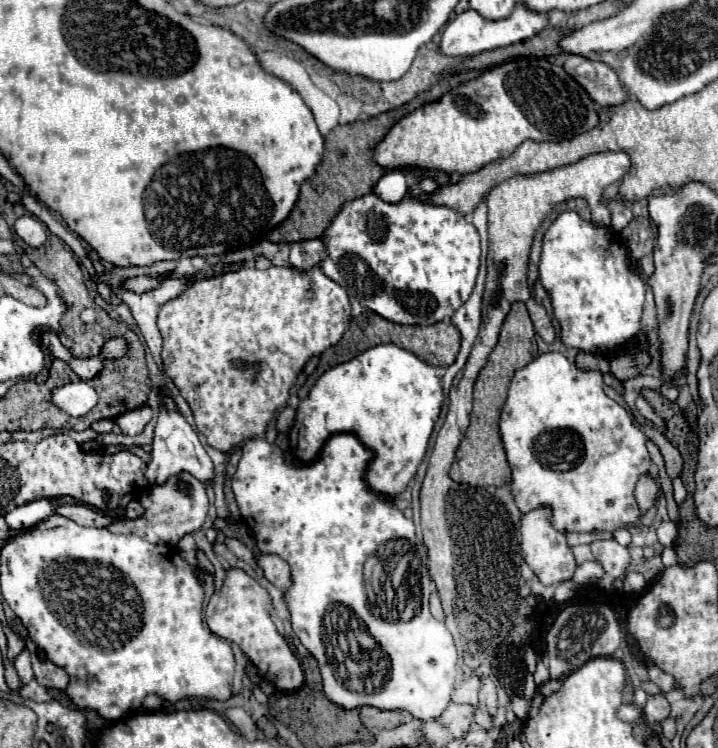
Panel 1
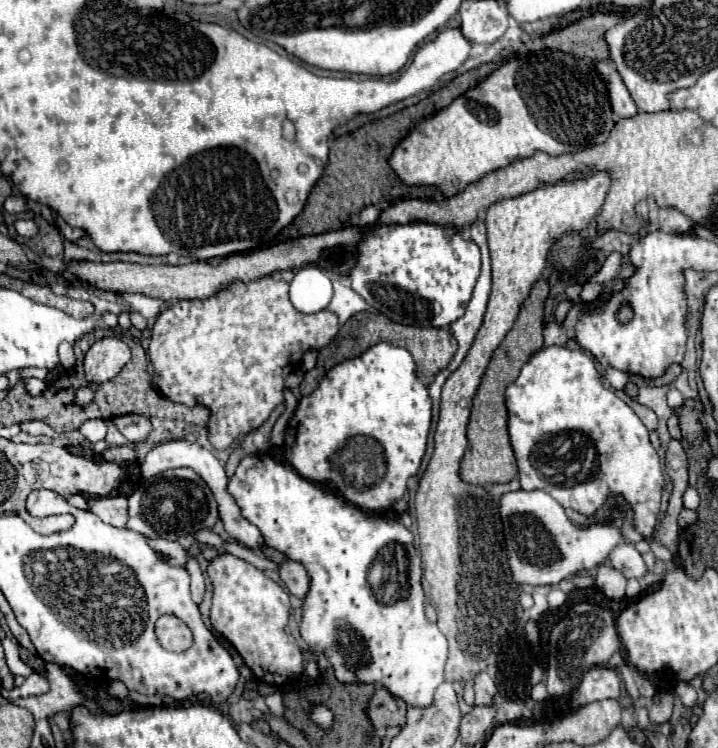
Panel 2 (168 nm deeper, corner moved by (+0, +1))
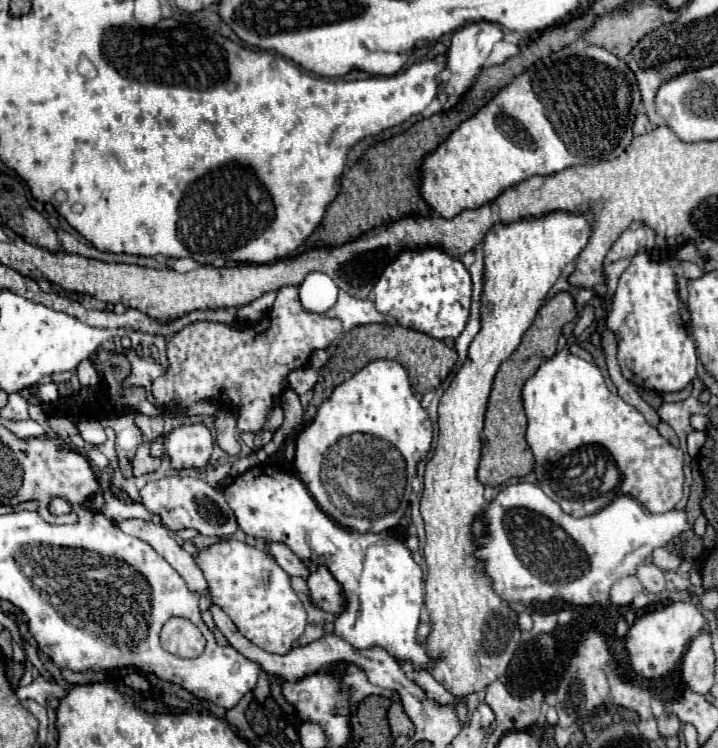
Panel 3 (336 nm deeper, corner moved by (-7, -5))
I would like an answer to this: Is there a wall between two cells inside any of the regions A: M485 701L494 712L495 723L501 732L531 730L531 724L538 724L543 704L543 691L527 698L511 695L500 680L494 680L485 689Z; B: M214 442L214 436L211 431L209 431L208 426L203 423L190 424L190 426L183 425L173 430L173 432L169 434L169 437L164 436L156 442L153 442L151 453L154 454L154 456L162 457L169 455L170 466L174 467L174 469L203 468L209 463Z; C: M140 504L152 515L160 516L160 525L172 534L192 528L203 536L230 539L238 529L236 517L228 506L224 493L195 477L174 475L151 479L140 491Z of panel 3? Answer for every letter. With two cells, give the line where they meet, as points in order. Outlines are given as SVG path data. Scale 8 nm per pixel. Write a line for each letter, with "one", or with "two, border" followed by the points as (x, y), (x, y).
A: one
B: one
C: one

